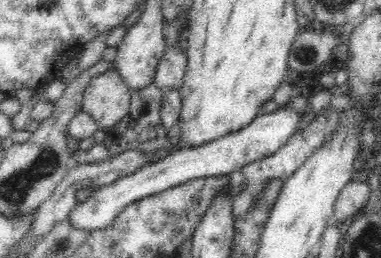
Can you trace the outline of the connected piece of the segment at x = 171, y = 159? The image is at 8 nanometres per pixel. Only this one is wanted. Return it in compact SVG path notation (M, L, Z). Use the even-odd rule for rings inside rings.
M288 105L281 106L273 112L261 113L237 132L227 133L201 146L171 151L163 159L143 165L137 172L94 190L83 202L73 207L67 216L69 222L75 228L85 229L92 233L109 226L125 206L140 198L196 178L238 175L247 163L277 152L303 125L301 112Z

